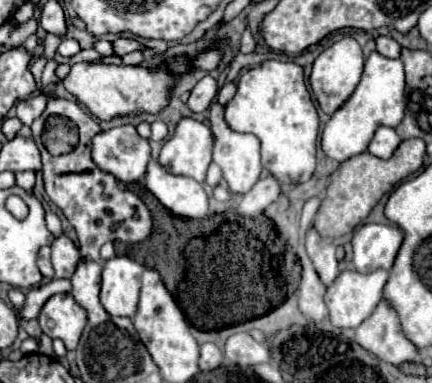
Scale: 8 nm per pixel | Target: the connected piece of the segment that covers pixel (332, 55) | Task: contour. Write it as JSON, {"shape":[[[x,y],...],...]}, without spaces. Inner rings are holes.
{"shape":[[[344,37],[342,41],[334,43],[330,49],[326,49],[318,55],[318,59],[314,61],[314,67],[312,67],[310,85],[318,97],[320,107],[328,115],[332,115],[352,95],[352,91],[356,89],[356,85],[360,81],[358,77],[362,75],[362,65],[364,65],[362,63],[362,49],[352,37]]]}

